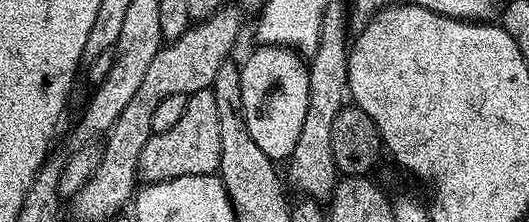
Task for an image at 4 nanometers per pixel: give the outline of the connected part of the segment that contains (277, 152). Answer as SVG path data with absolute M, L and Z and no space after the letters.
M263 44L255 48L257 50L240 66L242 116L246 116L246 128L250 128L254 144L258 144L268 158L287 160L292 157L294 144L298 144L298 136L302 133L302 123L306 121L310 96L308 67L295 49Z

